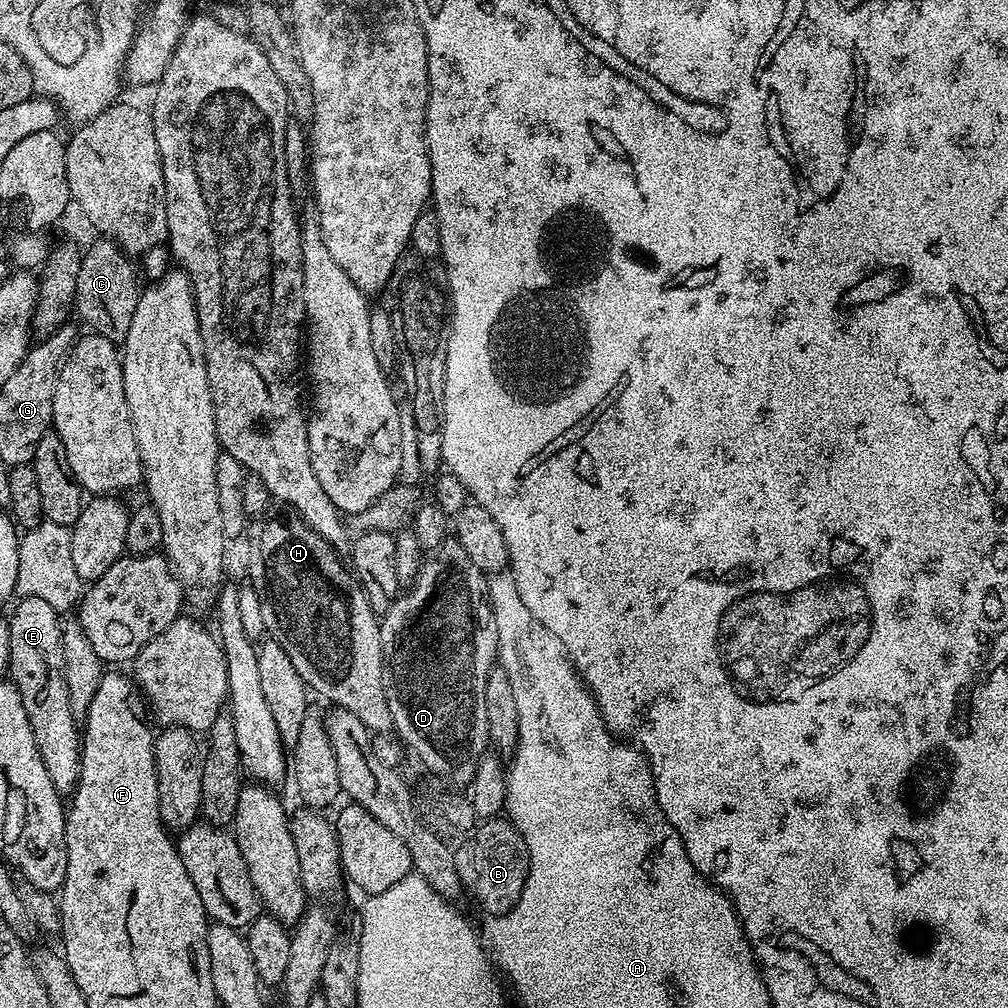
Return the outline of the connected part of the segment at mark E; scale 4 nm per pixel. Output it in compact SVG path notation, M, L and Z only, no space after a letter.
M25 596L19 603L21 604L16 609L13 607L8 616L10 662L7 675L18 686L18 694L22 694L22 706L26 706L26 718L30 718L30 730L34 730L34 742L38 742L38 754L42 754L42 762L50 773L50 782L54 782L54 790L71 794L76 791L76 783L80 781L82 732L78 727L78 717L70 711L70 694L66 690L66 670L60 637L62 620L54 607L40 598Z

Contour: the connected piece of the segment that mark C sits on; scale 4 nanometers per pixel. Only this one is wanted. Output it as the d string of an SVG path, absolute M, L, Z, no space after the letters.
M96 238L89 248L83 249L78 270L75 315L89 324L95 335L106 338L117 346L123 345L130 334L130 318L138 310L141 285L136 285L136 268L131 264L129 253L107 238Z

